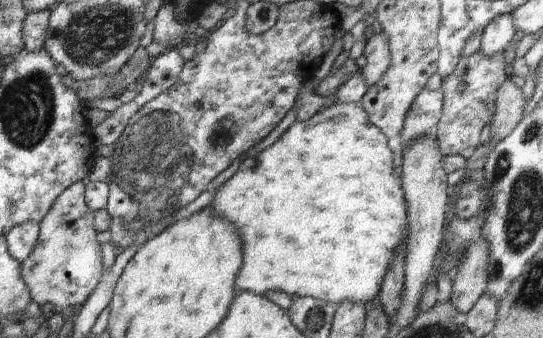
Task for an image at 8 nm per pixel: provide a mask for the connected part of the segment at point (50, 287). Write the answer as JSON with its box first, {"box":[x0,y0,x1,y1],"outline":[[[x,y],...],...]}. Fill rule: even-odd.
{"box":[21,181,105,320],"outline":[[[79,181],[59,193],[39,223],[40,233],[31,254],[21,263],[21,276],[32,300],[41,308],[44,304],[53,304],[54,312],[61,312],[64,320],[82,309],[105,267],[94,227],[94,212],[87,206],[85,189]]]}

